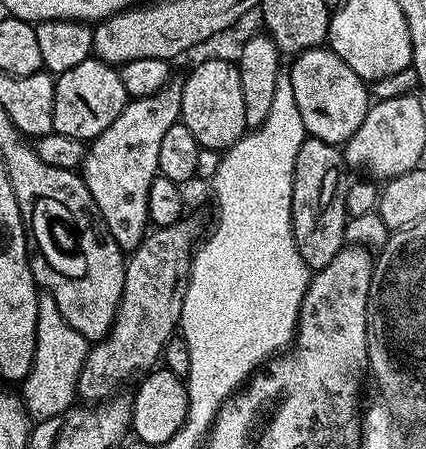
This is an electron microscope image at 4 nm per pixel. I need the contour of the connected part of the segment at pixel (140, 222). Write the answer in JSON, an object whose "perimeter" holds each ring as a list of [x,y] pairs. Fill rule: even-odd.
{"perimeter":[[[169,85],[156,95],[145,99],[132,99],[124,107],[123,113],[102,133],[97,139],[91,140],[87,148],[85,160],[82,164],[84,183],[90,189],[110,233],[118,241],[121,251],[131,253],[139,247],[150,227],[148,218],[148,198],[150,197],[150,185],[156,179],[160,162],[158,153],[162,149],[162,139],[166,133],[181,122],[181,111],[183,109],[183,90],[179,86]]]}

